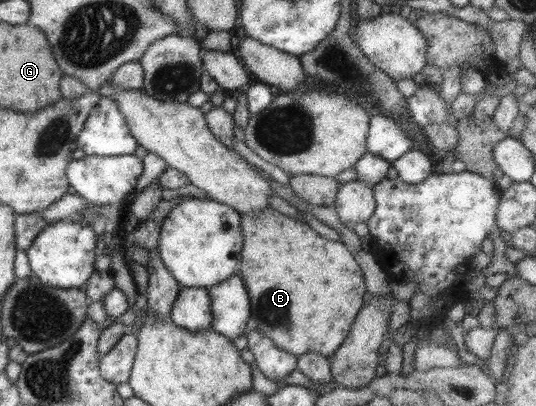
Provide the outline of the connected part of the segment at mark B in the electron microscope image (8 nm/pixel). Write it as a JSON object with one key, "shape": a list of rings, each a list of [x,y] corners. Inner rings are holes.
{"shape":[[[272,206],[266,207],[258,217],[241,215],[241,233],[244,241],[240,272],[248,290],[250,321],[256,321],[256,331],[270,337],[276,347],[292,355],[320,353],[327,358],[332,356],[348,337],[356,315],[362,311],[367,291],[363,271],[352,253],[342,241],[324,238],[304,221],[296,221]]]}

